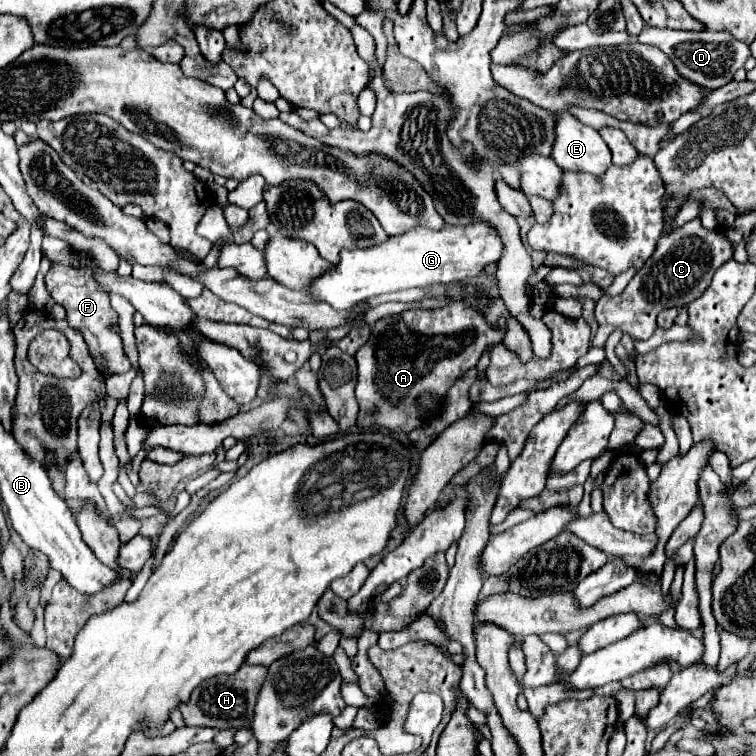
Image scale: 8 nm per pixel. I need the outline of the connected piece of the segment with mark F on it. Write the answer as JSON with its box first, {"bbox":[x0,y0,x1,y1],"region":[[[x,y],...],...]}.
{"bbox":[45,266,131,374],"region":[[[51,266],[45,276],[45,286],[51,298],[61,304],[67,310],[67,320],[73,328],[83,332],[83,338],[89,346],[89,352],[93,358],[105,356],[105,372],[107,374],[123,374],[123,370],[131,370],[131,362],[121,350],[121,338],[113,332],[109,332],[109,324],[117,322],[117,314],[109,304],[109,294],[105,294],[99,284],[95,284],[91,272],[77,272],[65,266]]]}

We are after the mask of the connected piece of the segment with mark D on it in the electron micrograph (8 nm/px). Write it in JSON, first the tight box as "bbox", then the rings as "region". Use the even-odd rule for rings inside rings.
{"bbox":[637,26,741,90],"region":[[[645,26],[637,38],[643,44],[659,46],[667,58],[675,64],[677,72],[703,90],[715,90],[733,80],[733,74],[741,68],[741,40],[731,38],[727,32],[683,32],[671,28]]]}

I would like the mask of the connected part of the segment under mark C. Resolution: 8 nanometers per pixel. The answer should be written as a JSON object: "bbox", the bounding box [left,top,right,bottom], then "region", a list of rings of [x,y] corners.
{"bbox":[593,214,733,346],"region":[[[663,214],[663,230],[653,256],[647,260],[645,268],[639,270],[627,288],[611,298],[605,296],[595,306],[595,318],[599,330],[593,338],[593,346],[603,346],[607,338],[619,330],[633,338],[647,340],[655,334],[655,320],[661,310],[685,308],[697,300],[711,284],[713,272],[733,258],[733,246],[725,238],[721,228],[707,230],[701,220],[691,220],[679,228],[673,228],[673,216]]]}

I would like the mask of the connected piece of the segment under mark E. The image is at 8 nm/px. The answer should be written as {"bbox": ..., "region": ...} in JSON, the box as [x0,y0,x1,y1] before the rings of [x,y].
{"bbox":[553,112,611,178],"region":[[[569,112],[557,114],[557,124],[555,124],[555,148],[553,148],[553,160],[557,162],[557,166],[561,170],[569,170],[569,172],[587,172],[591,176],[601,178],[609,166],[611,166],[611,150],[607,148],[605,140],[601,138],[601,134],[597,130],[593,130],[591,126],[581,124],[575,116],[571,116]]]}

